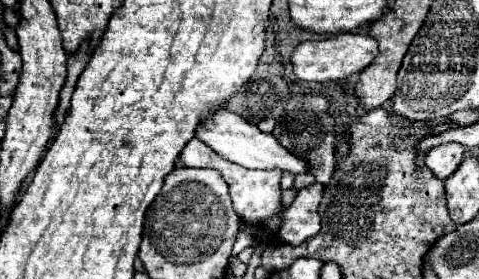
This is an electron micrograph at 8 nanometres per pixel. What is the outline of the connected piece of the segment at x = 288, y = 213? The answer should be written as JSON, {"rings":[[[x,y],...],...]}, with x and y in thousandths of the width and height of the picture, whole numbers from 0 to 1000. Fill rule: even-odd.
{"rings":[[[649,656],[645,670],[628,677],[616,720],[587,756],[587,814],[582,814],[582,864],[603,878],[628,878],[637,857],[653,849],[670,821],[666,785],[666,720],[674,706],[674,663]]]}

